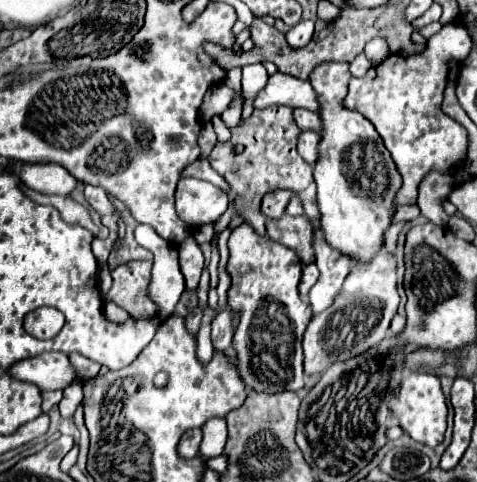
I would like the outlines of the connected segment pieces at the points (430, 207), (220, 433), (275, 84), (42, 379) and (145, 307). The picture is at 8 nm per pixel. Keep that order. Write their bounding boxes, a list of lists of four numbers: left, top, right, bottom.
[[417,172,453,226],[199,418,227,458],[255,72,319,112],[9,352,75,390],[107,260,155,318]]

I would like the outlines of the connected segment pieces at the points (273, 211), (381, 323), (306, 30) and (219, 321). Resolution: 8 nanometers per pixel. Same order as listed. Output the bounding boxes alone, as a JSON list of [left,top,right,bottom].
[[261,190,291,220],[305,254,399,374],[285,20,313,48],[211,308,233,350]]

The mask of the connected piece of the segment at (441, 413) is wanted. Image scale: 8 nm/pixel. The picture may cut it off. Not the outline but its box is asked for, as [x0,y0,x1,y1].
[391,374,448,447]

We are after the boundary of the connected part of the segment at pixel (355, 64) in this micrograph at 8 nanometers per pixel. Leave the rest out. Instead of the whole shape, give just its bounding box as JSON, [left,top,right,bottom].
[351,54,371,76]

